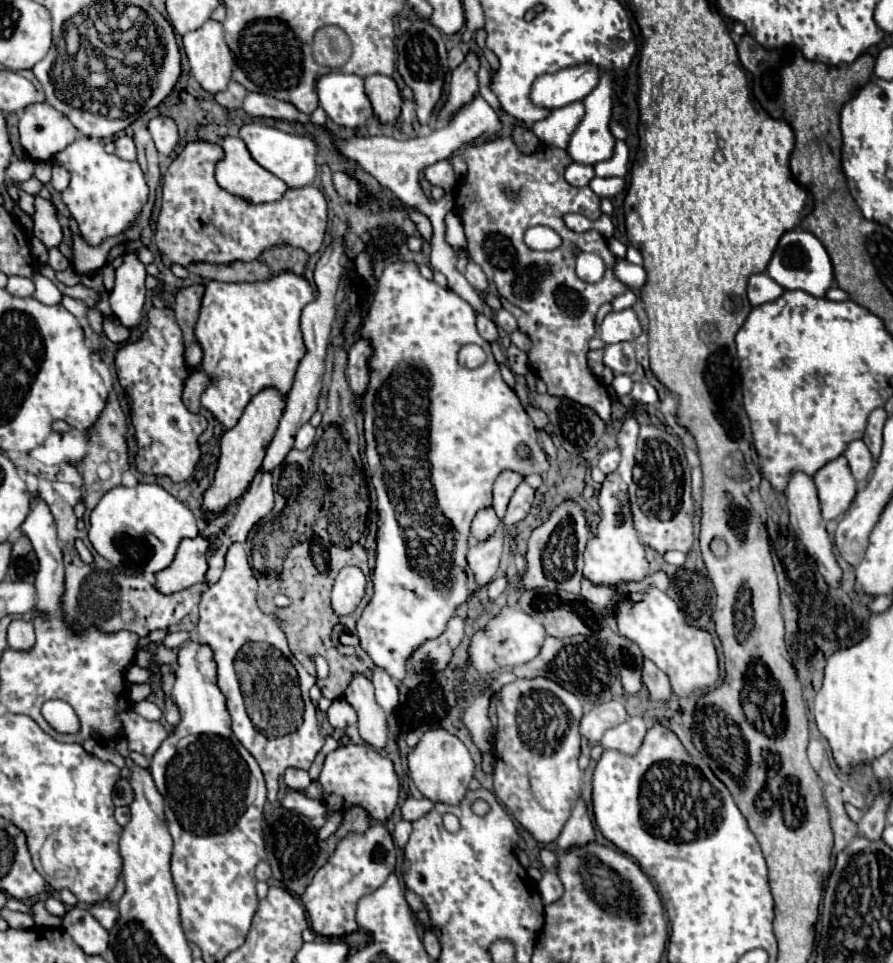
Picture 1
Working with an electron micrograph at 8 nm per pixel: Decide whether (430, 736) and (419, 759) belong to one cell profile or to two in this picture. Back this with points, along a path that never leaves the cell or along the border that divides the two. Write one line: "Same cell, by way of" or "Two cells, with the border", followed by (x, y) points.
Same cell, by way of (429, 748)

